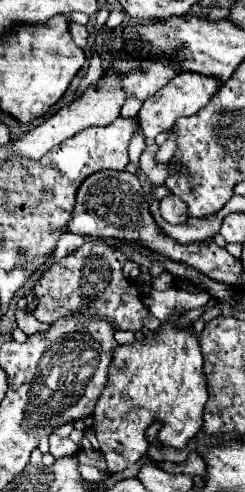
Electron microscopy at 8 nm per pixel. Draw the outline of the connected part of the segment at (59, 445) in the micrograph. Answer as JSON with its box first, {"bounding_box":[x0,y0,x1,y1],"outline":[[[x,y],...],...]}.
{"bounding_box":[49,434,79,458],"outline":[[[55,434],[49,436],[49,444],[51,444],[51,450],[49,450],[49,452],[51,452],[55,458],[71,456],[71,454],[75,454],[75,452],[79,450],[79,446],[77,446],[71,438],[61,438],[61,436],[55,436]]]}

